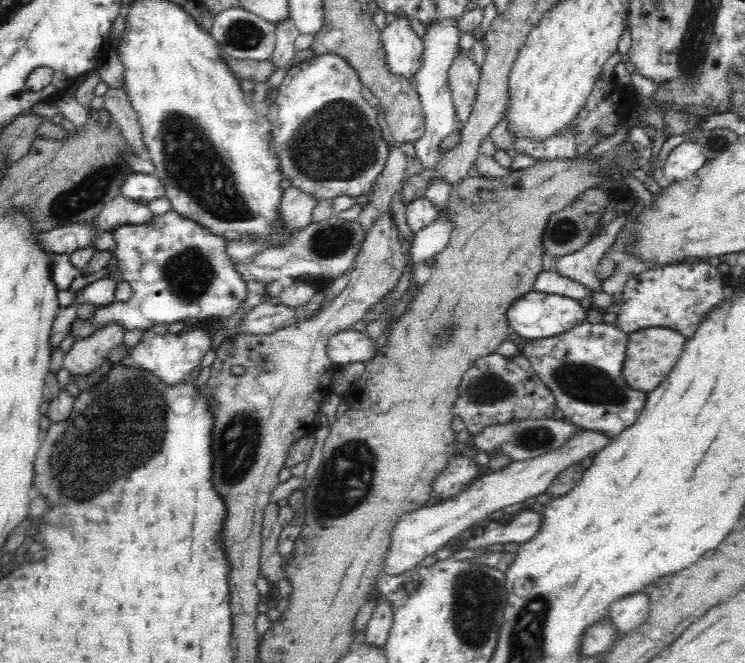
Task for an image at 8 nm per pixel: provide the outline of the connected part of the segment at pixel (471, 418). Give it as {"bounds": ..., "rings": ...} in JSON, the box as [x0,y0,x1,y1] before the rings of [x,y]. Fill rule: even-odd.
{"bounds":[451,353,555,437],"rings":[[[493,353],[480,357],[474,367],[464,374],[458,388],[458,400],[451,412],[462,418],[470,436],[474,437],[481,429],[494,425],[495,422],[510,422],[514,418],[552,418],[555,409],[554,396],[536,372],[533,372],[528,359],[520,353],[512,356]]]}

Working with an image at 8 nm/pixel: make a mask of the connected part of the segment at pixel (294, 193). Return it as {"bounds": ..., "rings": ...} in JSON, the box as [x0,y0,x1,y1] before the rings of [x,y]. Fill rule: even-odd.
{"bounds":[279,187,319,230],"rings":[[[289,187],[283,190],[279,215],[287,230],[300,230],[312,223],[312,210],[319,198],[302,192],[300,188]]]}

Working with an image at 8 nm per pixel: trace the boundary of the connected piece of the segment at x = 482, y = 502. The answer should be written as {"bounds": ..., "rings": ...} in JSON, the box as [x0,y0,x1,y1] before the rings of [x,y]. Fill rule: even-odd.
{"bounds":[379,428,612,576],"rings":[[[577,428],[577,432],[573,433],[573,436],[569,437],[569,440],[564,442],[560,448],[528,460],[510,461],[506,468],[480,476],[470,483],[460,496],[456,496],[448,502],[442,502],[442,504],[420,507],[405,514],[392,531],[390,552],[379,576],[382,574],[396,576],[396,574],[410,571],[426,556],[432,556],[434,552],[450,545],[452,538],[458,536],[468,526],[472,526],[480,520],[487,521],[489,515],[495,510],[504,509],[516,503],[524,503],[527,498],[546,493],[549,484],[552,484],[552,481],[562,471],[572,465],[580,464],[585,458],[592,458],[597,452],[608,446],[612,439],[596,430]]]}

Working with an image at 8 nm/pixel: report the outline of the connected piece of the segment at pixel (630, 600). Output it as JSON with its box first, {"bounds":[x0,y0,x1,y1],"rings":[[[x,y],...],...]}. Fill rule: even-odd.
{"bounds":[609,593,650,638],"rings":[[[646,593],[624,597],[612,603],[609,608],[609,618],[614,622],[618,637],[622,638],[633,628],[648,620],[650,603]]]}

